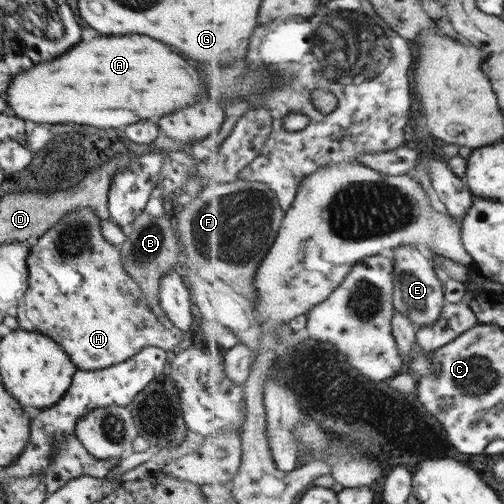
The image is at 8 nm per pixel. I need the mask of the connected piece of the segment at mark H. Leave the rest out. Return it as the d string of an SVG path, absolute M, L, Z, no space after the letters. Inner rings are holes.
M88 209L66 215L41 237L34 240L26 260L28 272L27 290L13 309L18 328L27 332L39 332L47 336L69 356L77 371L107 368L123 362L146 347L161 348L169 356L194 337L192 332L179 330L171 324L163 310L155 303L148 304L121 267L117 246L106 242L99 233L99 222Z

